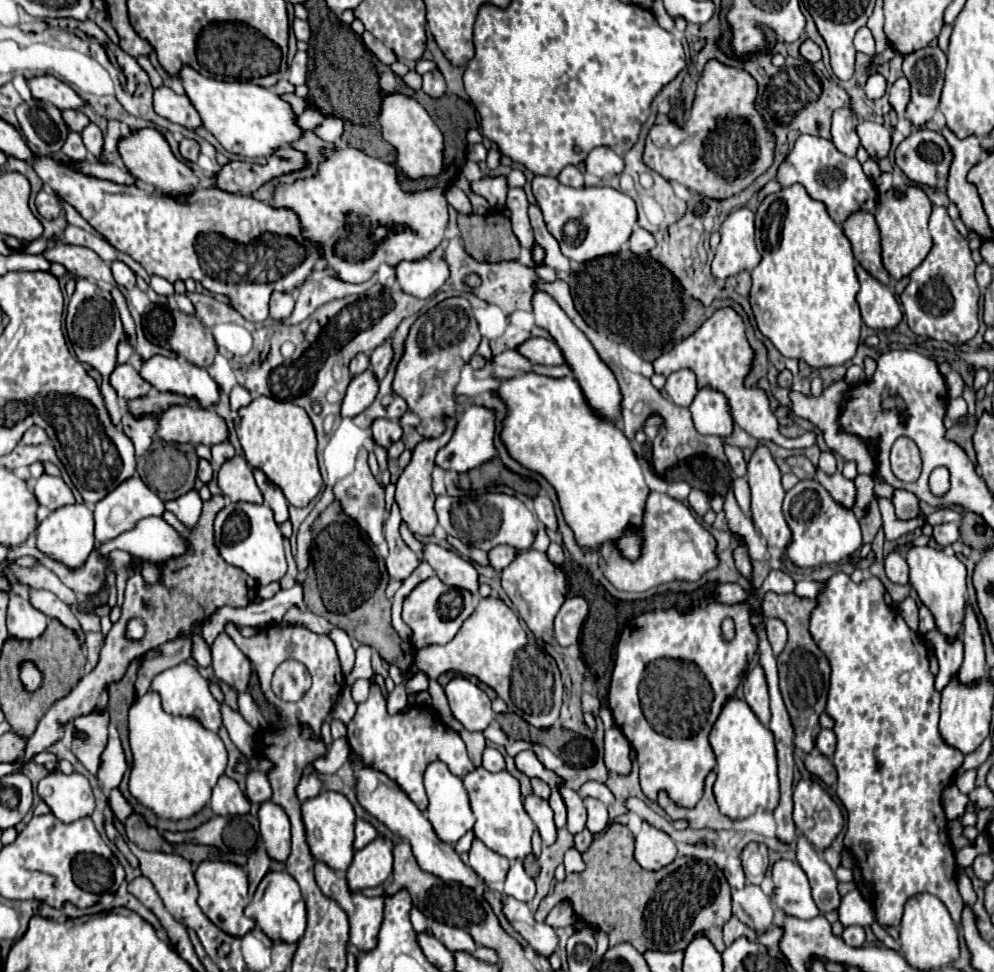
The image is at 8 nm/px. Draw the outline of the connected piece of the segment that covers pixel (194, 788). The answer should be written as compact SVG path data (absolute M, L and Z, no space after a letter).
M152 690L136 698L136 702L130 708L130 748L132 751L130 794L144 806L152 808L160 818L182 820L200 812L208 804L216 780L224 774L228 766L228 752L218 734L206 730L194 718L166 714L160 706L160 696Z

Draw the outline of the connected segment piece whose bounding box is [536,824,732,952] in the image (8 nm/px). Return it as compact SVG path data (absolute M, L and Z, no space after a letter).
M610 824L606 832L598 836L592 842L592 846L582 854L582 858L586 862L586 870L578 874L568 874L562 884L556 884L554 892L548 894L536 910L538 922L544 922L548 912L558 902L568 900L574 906L576 918L582 918L586 924L608 934L610 946L628 942L638 952L646 950L674 952L674 950L684 950L694 936L704 934L718 952L724 952L726 946L722 942L722 926L730 920L732 898L730 898L730 884L714 862L704 862L694 856L676 856L674 864L668 864L666 868L654 872L644 870L634 858L634 836L622 824Z

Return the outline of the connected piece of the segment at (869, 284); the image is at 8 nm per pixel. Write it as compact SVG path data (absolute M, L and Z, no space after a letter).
M856 264L856 274L860 280L858 304L866 326L870 326L872 330L894 328L900 322L902 312L890 288L870 276L860 264Z

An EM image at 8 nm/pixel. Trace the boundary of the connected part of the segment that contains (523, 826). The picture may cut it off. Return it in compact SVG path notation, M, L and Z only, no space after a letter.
M476 768L464 778L464 786L470 796L472 812L476 816L476 824L474 824L476 838L482 840L496 854L506 856L508 860L522 860L524 856L528 856L532 850L530 838L534 832L534 822L524 810L520 782L506 770L492 774L484 768Z

